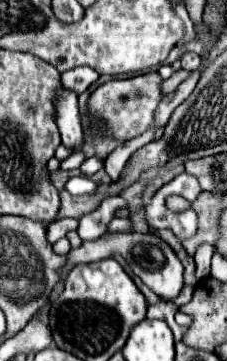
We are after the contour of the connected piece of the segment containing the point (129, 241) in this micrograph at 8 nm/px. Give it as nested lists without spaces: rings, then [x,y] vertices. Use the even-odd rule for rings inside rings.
[[[107,233],[105,237],[99,237],[95,241],[85,241],[79,249],[69,251],[69,265],[67,265],[63,275],[67,275],[73,265],[101,261],[101,259],[109,259],[113,255],[121,255],[129,263],[131,271],[151,291],[155,291],[163,299],[173,299],[183,289],[183,265],[179,261],[179,257],[161,237],[151,235],[151,233]]]

